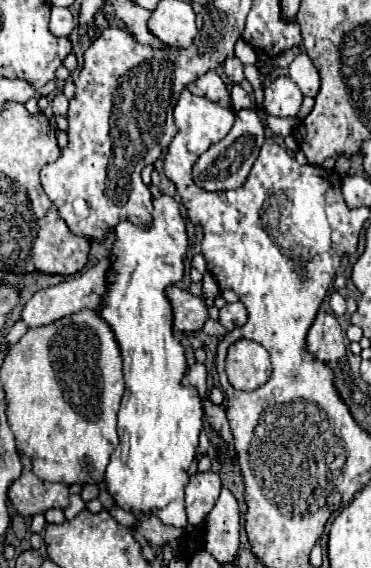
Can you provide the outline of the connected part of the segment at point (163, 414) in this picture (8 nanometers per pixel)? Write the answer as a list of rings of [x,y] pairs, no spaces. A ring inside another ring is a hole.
[[[172,197],[154,199],[152,217],[150,229],[138,229],[130,221],[114,227],[114,261],[108,271],[104,307],[100,309],[104,321],[116,333],[126,381],[118,411],[120,445],[106,467],[106,487],[116,505],[136,515],[136,519],[156,515],[164,525],[184,527],[184,489],[204,411],[196,389],[180,383],[188,365],[180,341],[174,341],[172,307],[164,291],[184,275],[188,237],[178,203]]]

